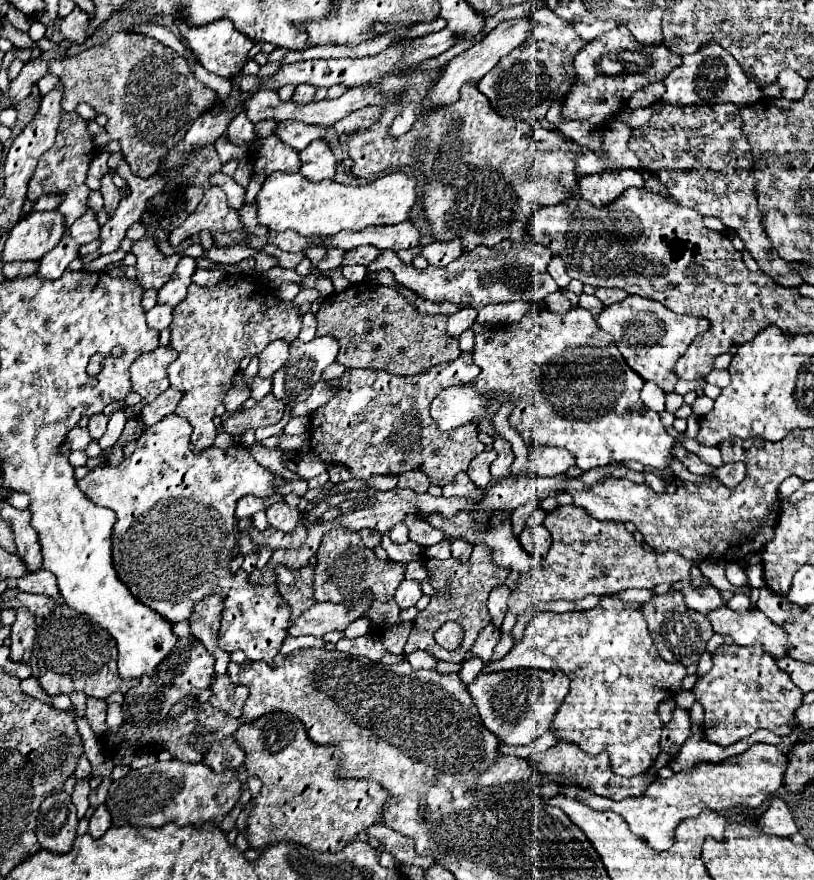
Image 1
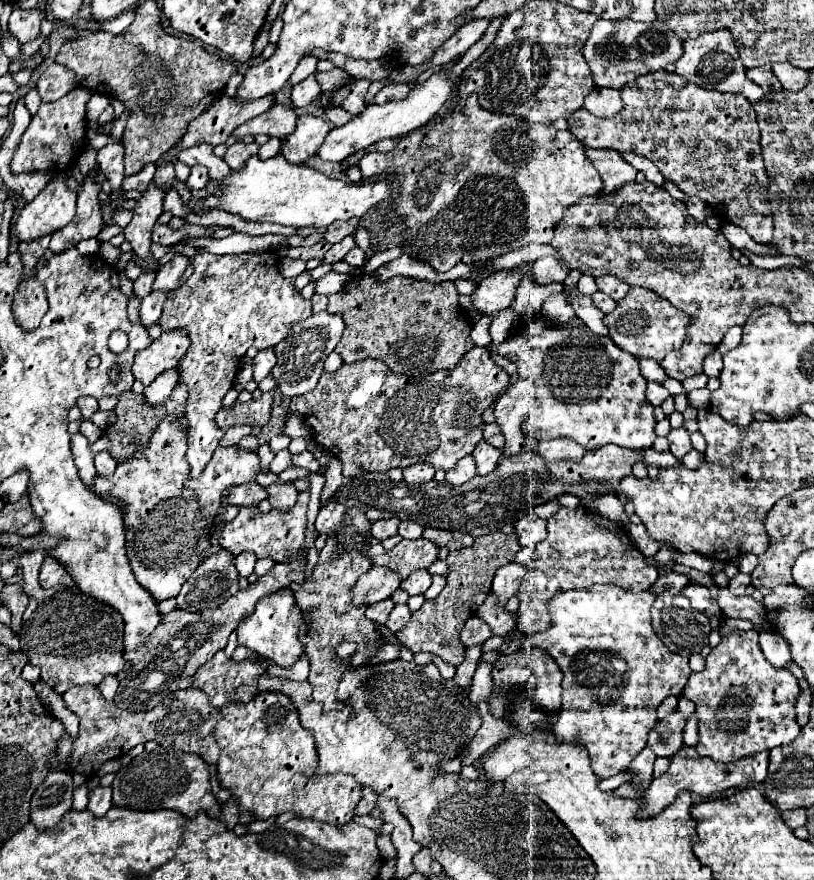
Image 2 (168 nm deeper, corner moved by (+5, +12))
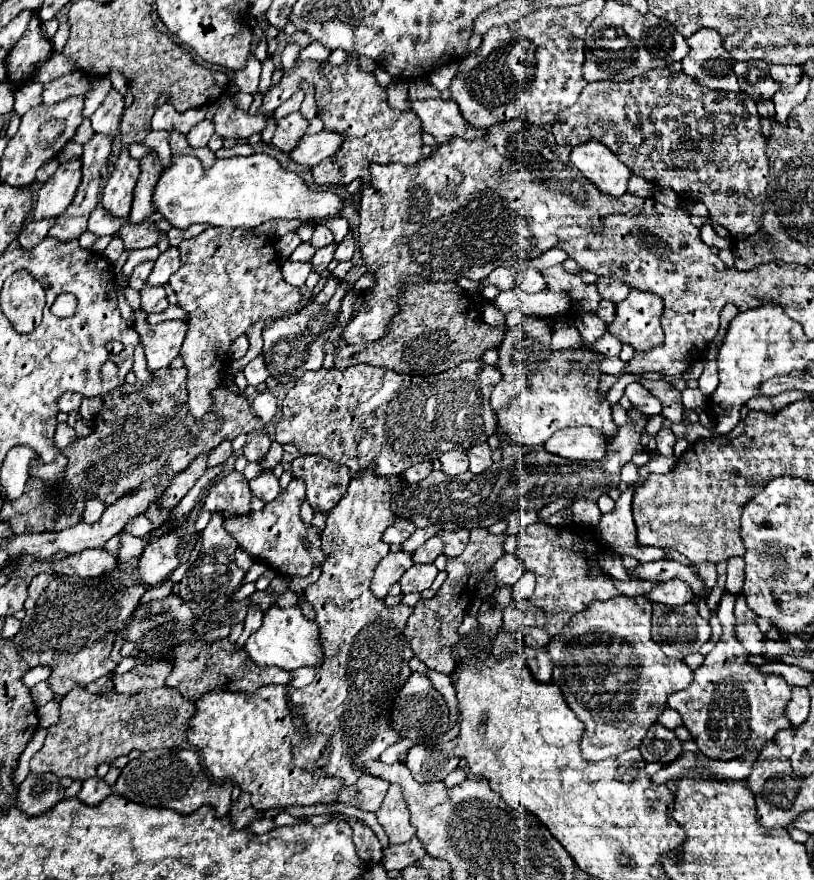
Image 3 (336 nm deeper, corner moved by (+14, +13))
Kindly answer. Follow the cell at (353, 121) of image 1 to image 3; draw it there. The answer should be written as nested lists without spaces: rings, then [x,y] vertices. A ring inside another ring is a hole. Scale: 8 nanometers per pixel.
[[[424,99],[410,103],[412,109],[422,119],[422,129],[430,133],[438,145],[450,141],[452,137],[462,139],[478,139],[486,137],[488,129],[474,129],[462,117],[458,103],[454,99]]]

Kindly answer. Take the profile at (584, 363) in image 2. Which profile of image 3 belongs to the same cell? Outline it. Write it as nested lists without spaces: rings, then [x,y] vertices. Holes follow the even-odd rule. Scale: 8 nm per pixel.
[[[588,349],[552,351],[552,357],[540,363],[534,373],[530,373],[532,393],[528,397],[514,397],[514,401],[510,401],[502,413],[496,413],[502,433],[512,441],[530,447],[544,445],[544,441],[548,441],[560,429],[580,425],[602,429],[608,437],[614,437],[618,427],[612,421],[610,403],[598,401],[598,381],[602,373],[598,371],[598,365],[592,357],[604,355]]]

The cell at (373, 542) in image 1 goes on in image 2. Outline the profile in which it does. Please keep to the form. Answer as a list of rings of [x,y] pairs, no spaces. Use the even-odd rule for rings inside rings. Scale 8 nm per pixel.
[[[399,518],[377,520],[377,522],[371,524],[371,534],[373,534],[377,540],[385,540],[385,538],[397,534],[397,524],[399,524]]]

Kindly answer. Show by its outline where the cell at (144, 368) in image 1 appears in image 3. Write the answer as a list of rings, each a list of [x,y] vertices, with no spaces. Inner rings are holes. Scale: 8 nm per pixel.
[[[164,321],[158,325],[148,325],[148,333],[142,335],[148,369],[156,371],[162,367],[170,367],[170,363],[180,353],[184,337],[186,321]]]

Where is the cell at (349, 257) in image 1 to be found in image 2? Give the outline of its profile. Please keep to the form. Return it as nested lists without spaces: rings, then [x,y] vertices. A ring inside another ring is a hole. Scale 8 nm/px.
[[[343,238],[341,242],[333,244],[333,246],[327,250],[325,262],[331,264],[331,262],[337,262],[337,260],[343,260],[345,254],[347,254],[351,248],[355,248],[355,238]]]

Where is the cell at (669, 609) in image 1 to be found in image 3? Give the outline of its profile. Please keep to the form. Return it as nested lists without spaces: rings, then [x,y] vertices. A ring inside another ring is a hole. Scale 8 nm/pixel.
[[[654,603],[652,605],[652,637],[660,645],[672,643],[706,643],[710,639],[710,625],[698,615],[694,603],[672,607]]]

